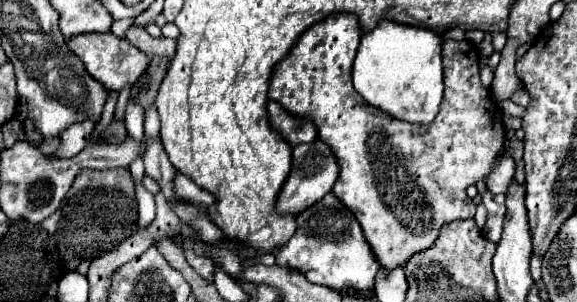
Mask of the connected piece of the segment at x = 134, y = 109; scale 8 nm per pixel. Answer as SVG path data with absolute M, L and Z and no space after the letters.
M135 102L127 104L127 112L125 112L125 128L127 134L135 140L143 138L143 108Z

